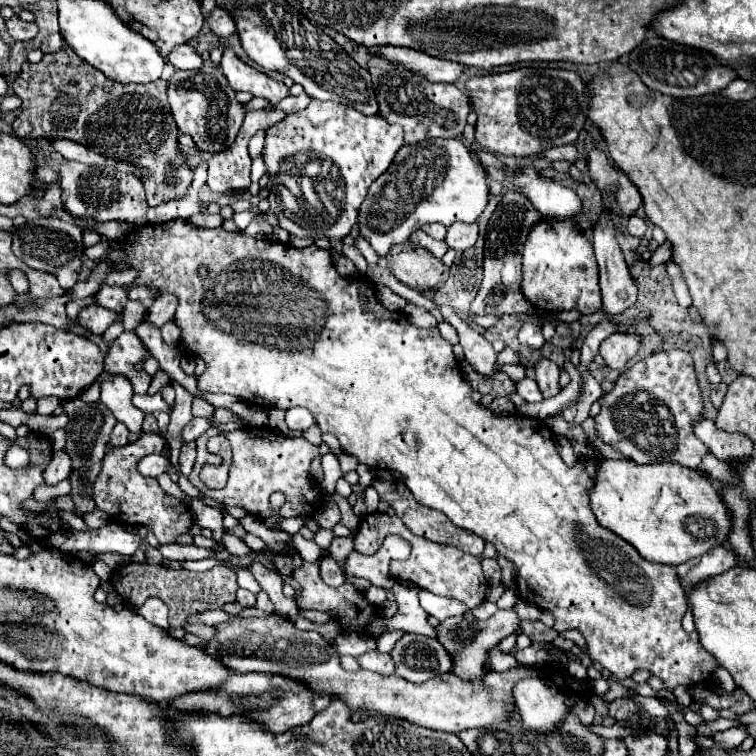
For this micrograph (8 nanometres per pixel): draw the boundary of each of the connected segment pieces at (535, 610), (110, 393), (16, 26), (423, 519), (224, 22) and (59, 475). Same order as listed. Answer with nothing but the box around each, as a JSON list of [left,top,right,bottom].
[[514,598,541,620],[101,377,145,435],[7,17,39,41],[371,479,485,557],[207,9,235,37],[43,449,71,485]]

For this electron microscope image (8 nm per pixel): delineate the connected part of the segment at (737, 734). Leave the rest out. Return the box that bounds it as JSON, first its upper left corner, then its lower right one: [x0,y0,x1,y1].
[713,727,749,751]

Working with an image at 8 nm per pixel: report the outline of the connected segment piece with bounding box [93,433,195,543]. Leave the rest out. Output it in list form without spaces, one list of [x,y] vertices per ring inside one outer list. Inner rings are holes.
[[[141,433],[141,439],[129,443],[125,447],[107,449],[101,465],[101,473],[93,483],[93,499],[101,511],[115,517],[127,525],[149,525],[159,543],[173,543],[183,533],[191,533],[195,519],[191,511],[175,497],[165,493],[157,479],[143,477],[137,473],[137,461],[149,453],[161,453],[165,449],[165,441],[157,433]]]

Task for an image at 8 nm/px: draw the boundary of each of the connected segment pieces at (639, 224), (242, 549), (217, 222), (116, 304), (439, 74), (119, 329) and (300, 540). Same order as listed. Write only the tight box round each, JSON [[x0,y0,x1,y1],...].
[[627,215,647,237],[222,533,250,555],[191,211,223,227],[97,285,129,313],[377,47,463,83],[103,321,123,347],[291,533,323,562]]

